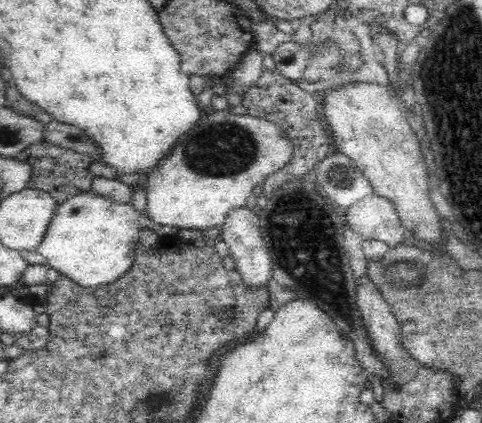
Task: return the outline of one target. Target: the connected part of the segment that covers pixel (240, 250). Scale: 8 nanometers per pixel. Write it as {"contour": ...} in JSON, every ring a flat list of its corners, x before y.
{"contour":[[246,206,232,209,224,220,221,233,223,240,228,244,229,255,235,261,236,272,239,272,243,281,254,288,267,289,268,283,273,279,273,268,269,250,262,237,257,211,252,211]]}

